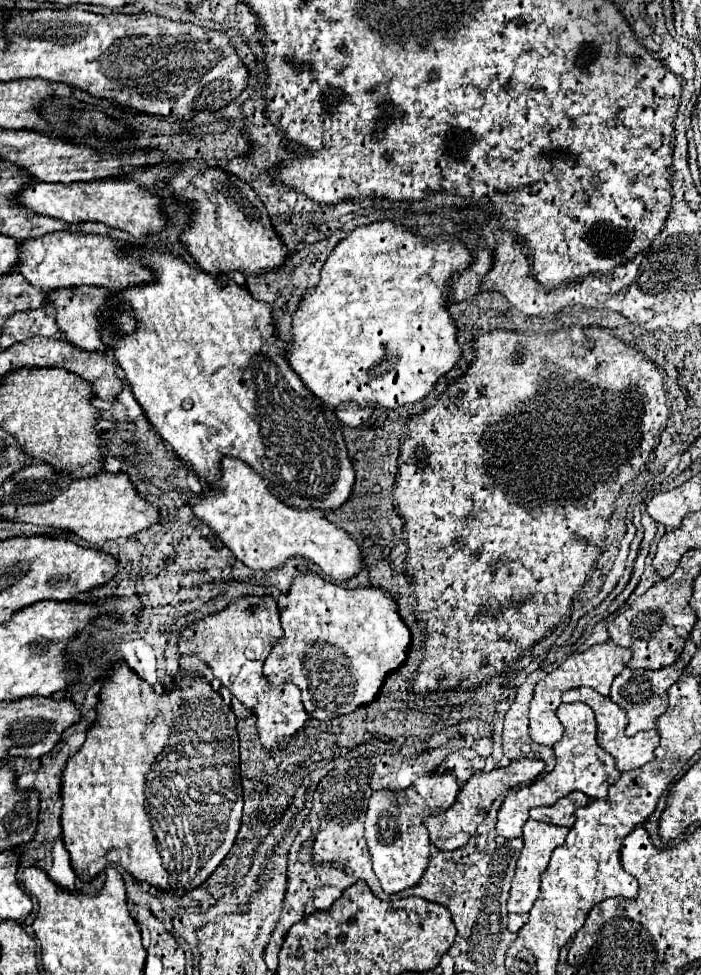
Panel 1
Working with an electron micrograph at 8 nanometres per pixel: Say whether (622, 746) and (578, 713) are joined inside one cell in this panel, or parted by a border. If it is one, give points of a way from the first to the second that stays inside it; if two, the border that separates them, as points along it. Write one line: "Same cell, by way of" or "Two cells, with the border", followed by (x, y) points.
Two cells, with the border (561, 703), (583, 702), (592, 708), (597, 722), (596, 740), (598, 741), (598, 746), (614, 758), (614, 764), (621, 773)

